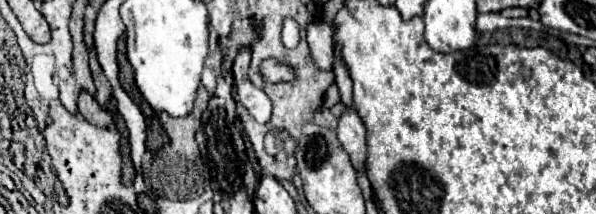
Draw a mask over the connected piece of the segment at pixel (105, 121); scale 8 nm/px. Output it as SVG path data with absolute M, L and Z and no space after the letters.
M80 92L78 110L80 110L80 114L84 116L86 122L90 122L90 124L94 124L98 128L112 128L114 126L112 116L106 110L102 110L98 106L98 102L88 92Z

